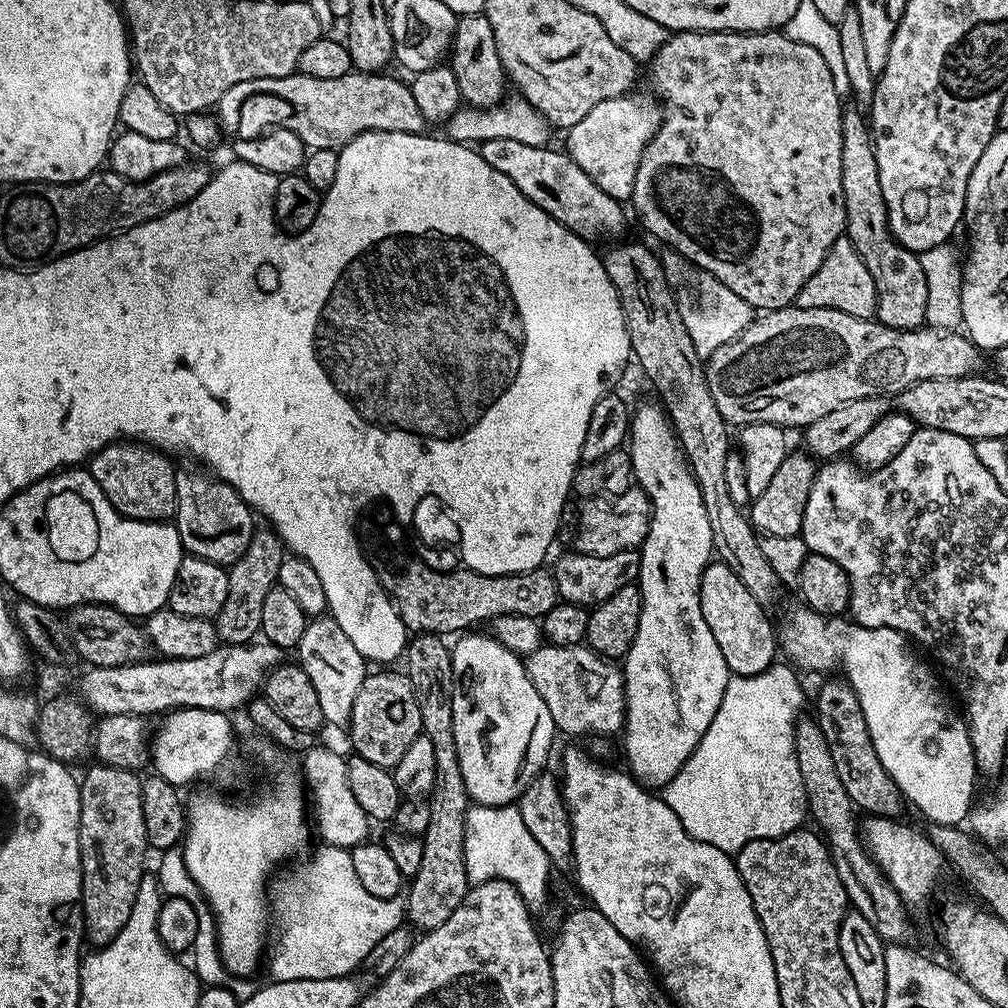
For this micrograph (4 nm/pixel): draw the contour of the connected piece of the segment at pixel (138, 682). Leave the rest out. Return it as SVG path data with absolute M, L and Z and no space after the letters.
M258 640L246 644L220 644L210 654L194 659L158 658L156 662L147 660L137 664L123 664L121 667L89 667L78 682L76 694L93 713L100 716L130 714L146 718L150 714L164 714L178 708L206 709L228 714L230 710L245 707L259 693L264 677L283 656L283 649L268 641Z

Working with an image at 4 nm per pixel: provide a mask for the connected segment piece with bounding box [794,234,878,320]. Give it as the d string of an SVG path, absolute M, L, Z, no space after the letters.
M847 234L840 236L830 246L822 266L810 274L810 282L802 286L797 294L795 307L798 308L829 308L842 310L842 314L850 314L854 318L873 319L878 312L878 289L870 270L866 270L866 262L862 262L862 254L850 242Z

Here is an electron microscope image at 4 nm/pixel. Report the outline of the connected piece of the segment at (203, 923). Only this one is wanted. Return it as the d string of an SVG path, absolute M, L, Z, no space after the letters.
M179 847L166 848L159 853L160 865L154 868L154 875L160 884L160 891L165 897L182 898L190 904L196 905L198 914L198 938L194 938L194 942L190 949L191 967L194 969L196 977L200 979L201 985L204 986L224 986L230 990L230 994L239 997L241 994L249 991L249 981L244 978L230 979L228 968L224 964L224 957L220 955L220 946L216 939L216 922L207 905L201 902L200 887L194 882L190 871L189 861L180 853Z

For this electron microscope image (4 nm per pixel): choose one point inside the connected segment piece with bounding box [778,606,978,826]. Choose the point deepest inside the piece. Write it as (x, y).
(928, 754)

